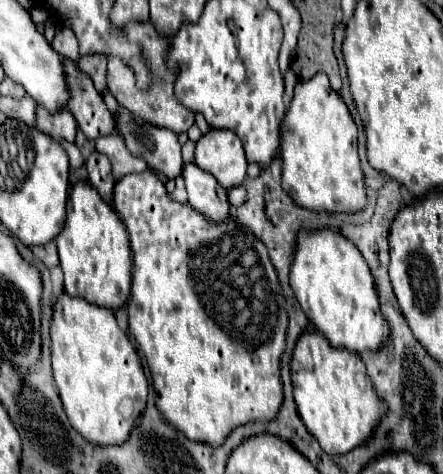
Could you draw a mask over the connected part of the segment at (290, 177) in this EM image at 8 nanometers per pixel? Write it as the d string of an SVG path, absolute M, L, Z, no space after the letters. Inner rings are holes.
M323 72L309 80L299 80L295 86L295 96L283 120L281 160L283 190L299 206L331 214L355 214L367 206L363 172L357 156L357 126Z

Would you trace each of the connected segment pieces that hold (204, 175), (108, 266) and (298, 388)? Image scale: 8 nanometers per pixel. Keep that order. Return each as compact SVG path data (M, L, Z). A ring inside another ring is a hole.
M185 164L183 168L183 180L189 192L189 204L203 212L203 216L209 216L213 222L223 222L229 216L229 200L227 190L221 188L221 184L213 178L213 174L201 170L197 164Z
M77 182L71 188L71 196L67 202L67 222L65 222L63 232L55 238L55 242L59 250L59 262L63 268L65 292L69 296L79 296L79 298L89 300L91 304L105 306L111 310L125 306L125 302L129 300L129 292L131 292L131 268L133 268L127 230L121 218L117 216L117 212L87 182Z
M303 332L299 338L291 360L291 380L301 420L331 456L347 454L369 440L387 412L387 404L379 400L361 356L345 348L333 348L319 332Z

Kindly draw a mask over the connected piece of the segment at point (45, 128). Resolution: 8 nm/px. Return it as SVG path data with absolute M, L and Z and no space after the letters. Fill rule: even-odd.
M37 106L37 128L55 140L75 142L77 122L69 110L61 110L57 114L49 114L43 106Z

